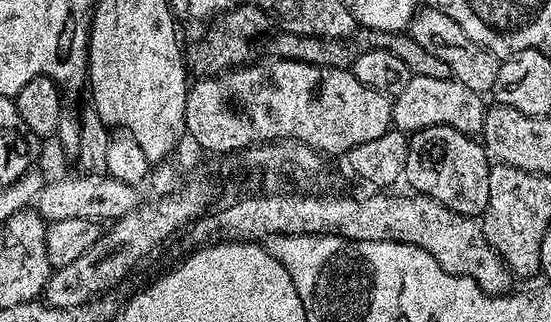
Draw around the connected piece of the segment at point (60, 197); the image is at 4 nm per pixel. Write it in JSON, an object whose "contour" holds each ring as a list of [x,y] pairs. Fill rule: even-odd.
{"contour":[[[84,171],[79,174],[81,177],[60,177],[57,181],[49,180],[44,188],[40,190],[34,202],[34,208],[45,222],[51,223],[62,219],[86,219],[99,223],[111,223],[117,221],[122,215],[134,211],[142,203],[142,196],[135,184],[131,181],[123,181],[113,177],[104,171]]]}

